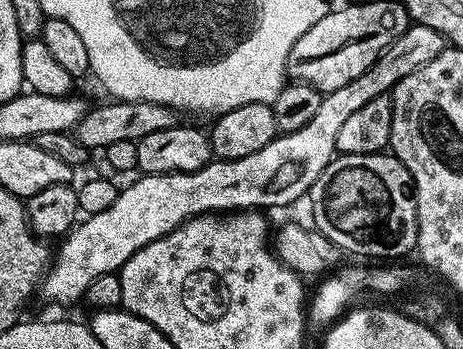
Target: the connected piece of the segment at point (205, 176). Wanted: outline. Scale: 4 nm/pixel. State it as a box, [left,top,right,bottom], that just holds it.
[41,23,445,305]

